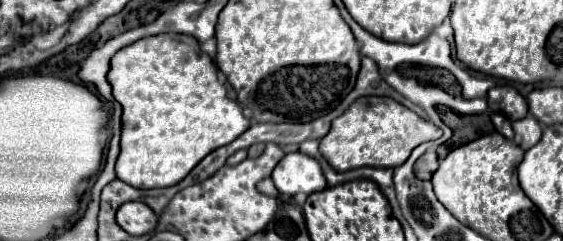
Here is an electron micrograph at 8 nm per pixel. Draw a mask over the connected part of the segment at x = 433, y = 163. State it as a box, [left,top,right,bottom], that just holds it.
[414,149,438,179]

